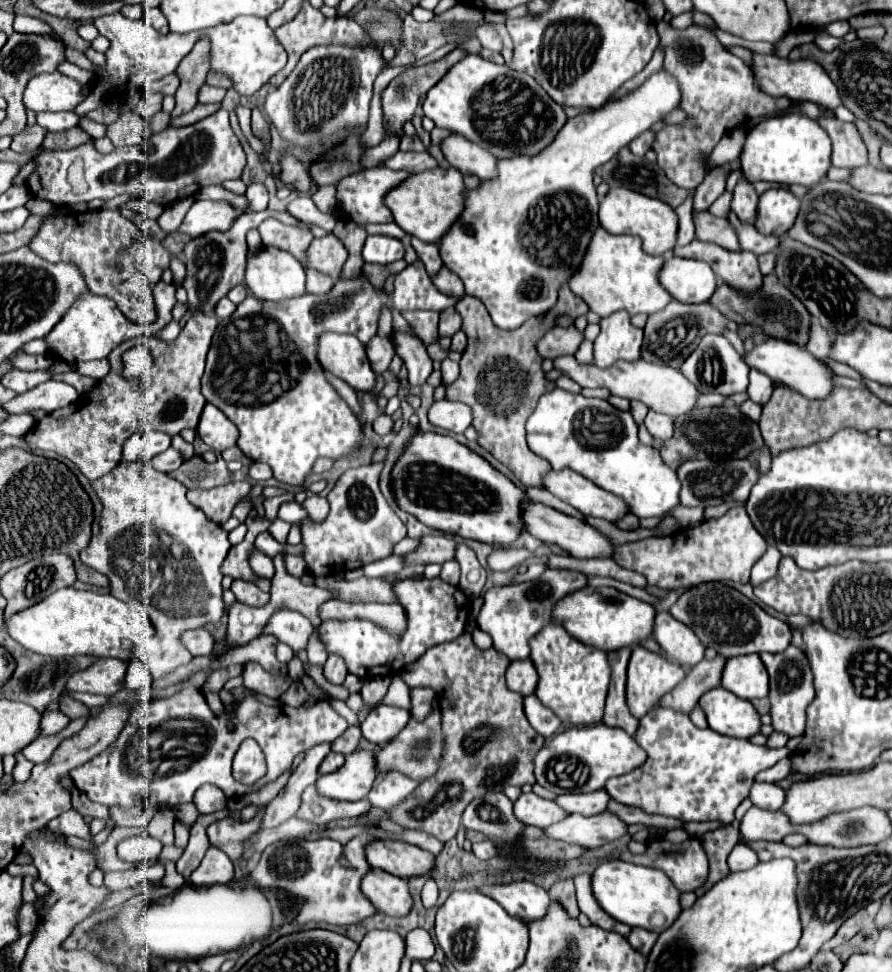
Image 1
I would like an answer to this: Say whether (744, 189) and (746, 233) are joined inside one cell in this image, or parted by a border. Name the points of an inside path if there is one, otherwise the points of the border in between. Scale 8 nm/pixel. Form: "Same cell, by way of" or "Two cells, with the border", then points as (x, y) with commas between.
Two cells, with the border (730, 209), (742, 220), (742, 222), (754, 225)

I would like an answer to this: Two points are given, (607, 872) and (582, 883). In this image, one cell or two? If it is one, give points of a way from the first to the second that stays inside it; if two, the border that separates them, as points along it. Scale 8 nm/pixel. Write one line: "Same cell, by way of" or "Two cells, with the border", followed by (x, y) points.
Two cells, with the border (592, 877), (592, 891), (600, 907), (610, 917), (616, 918), (619, 922), (632, 927)

